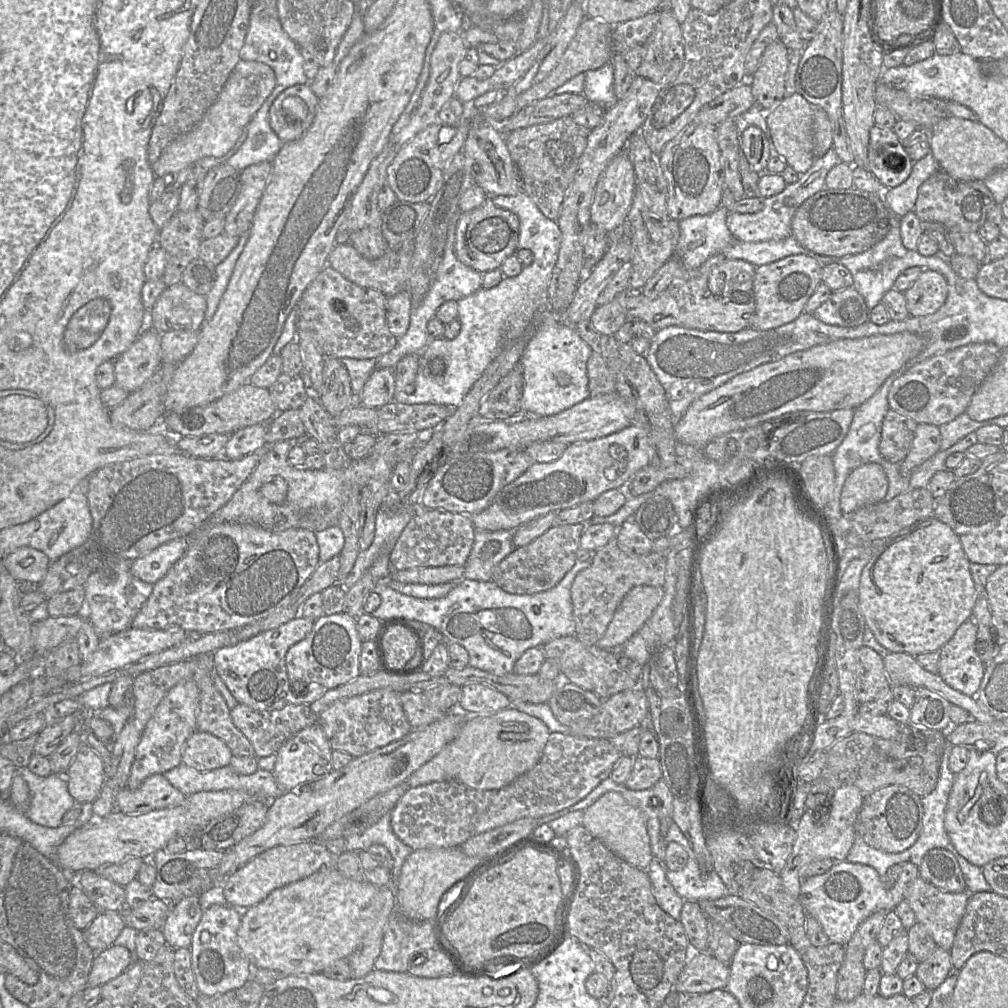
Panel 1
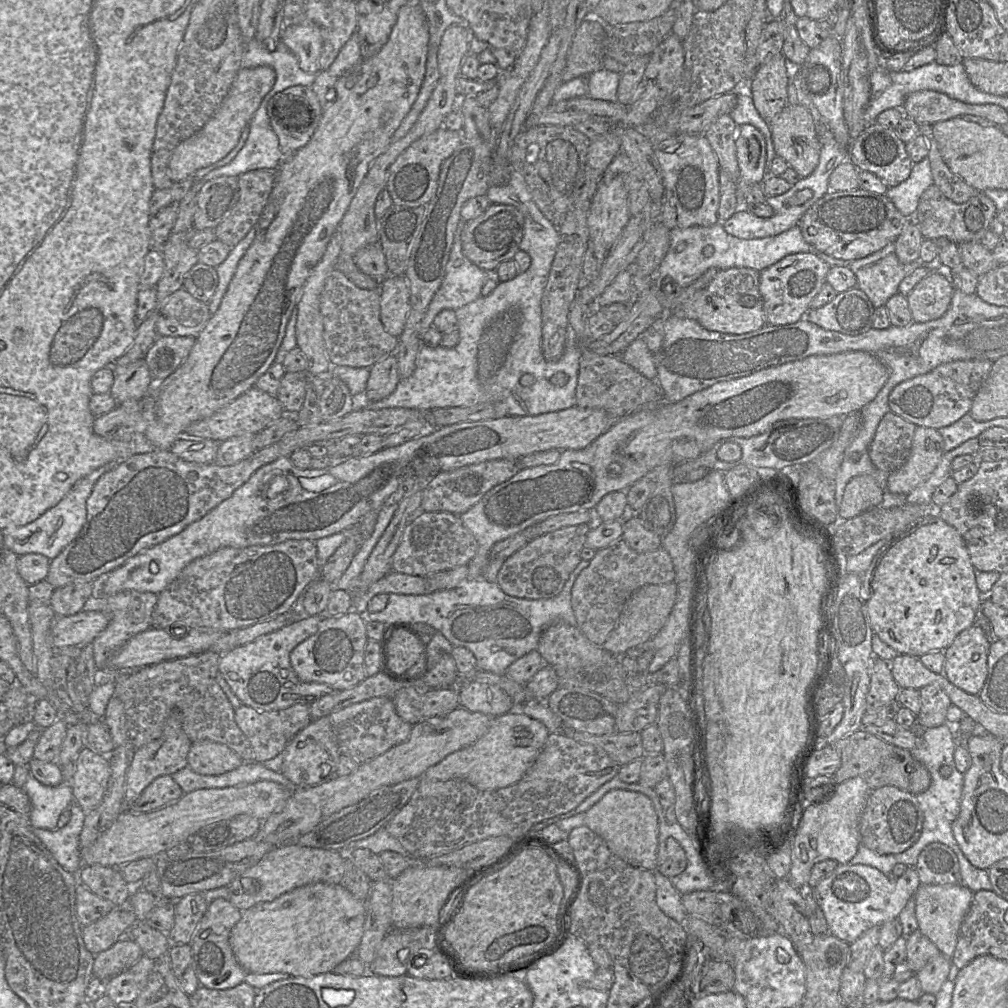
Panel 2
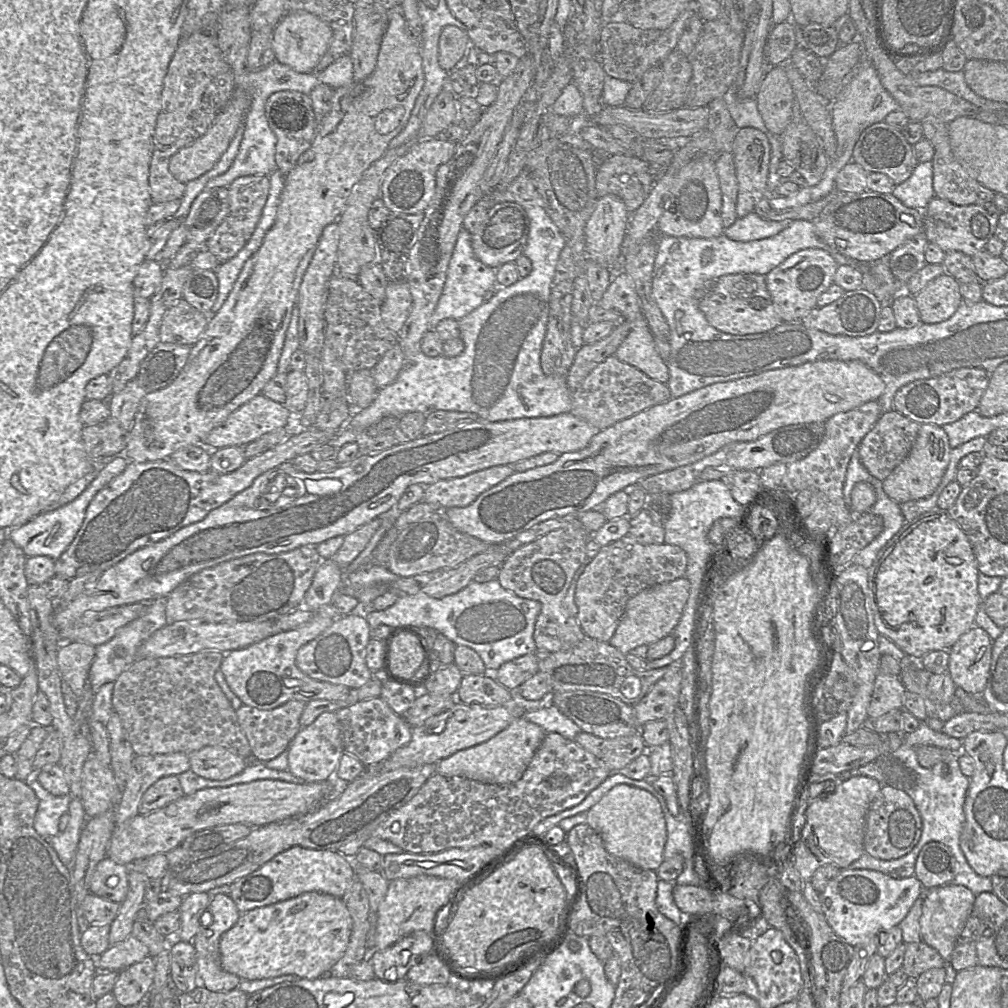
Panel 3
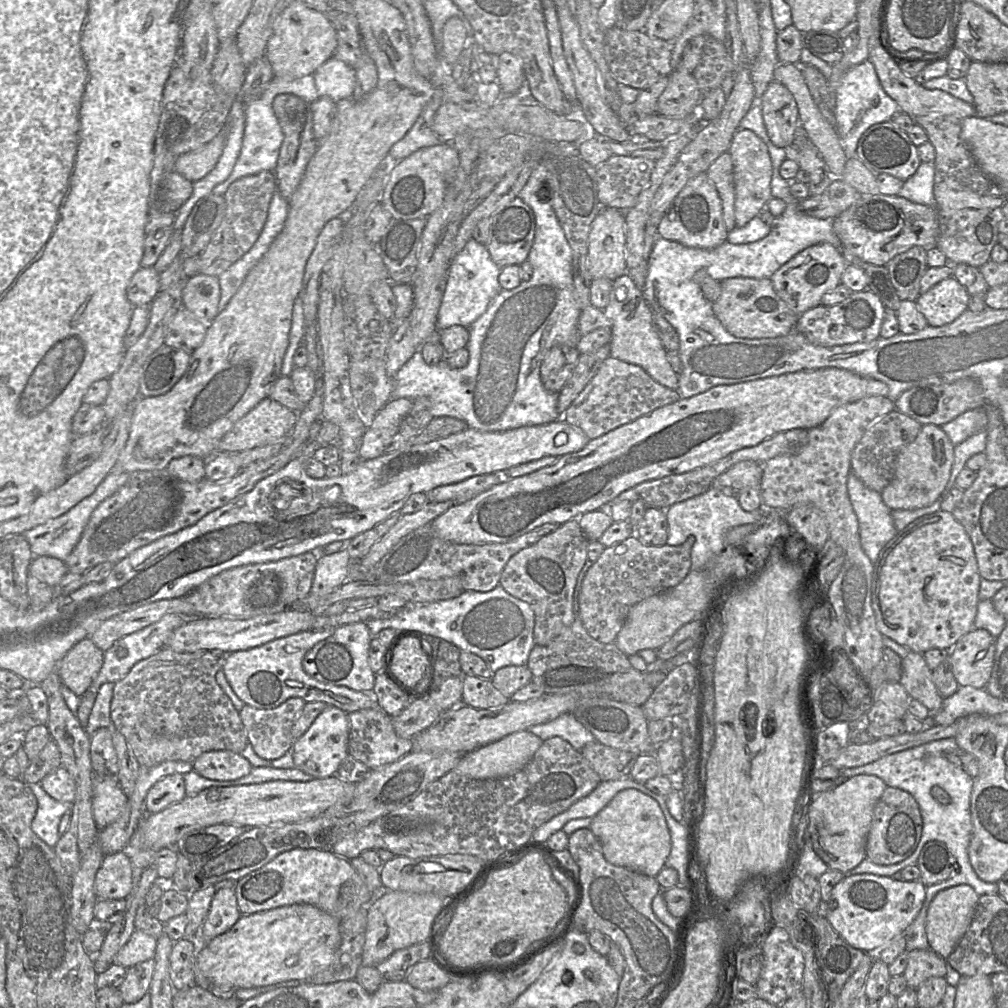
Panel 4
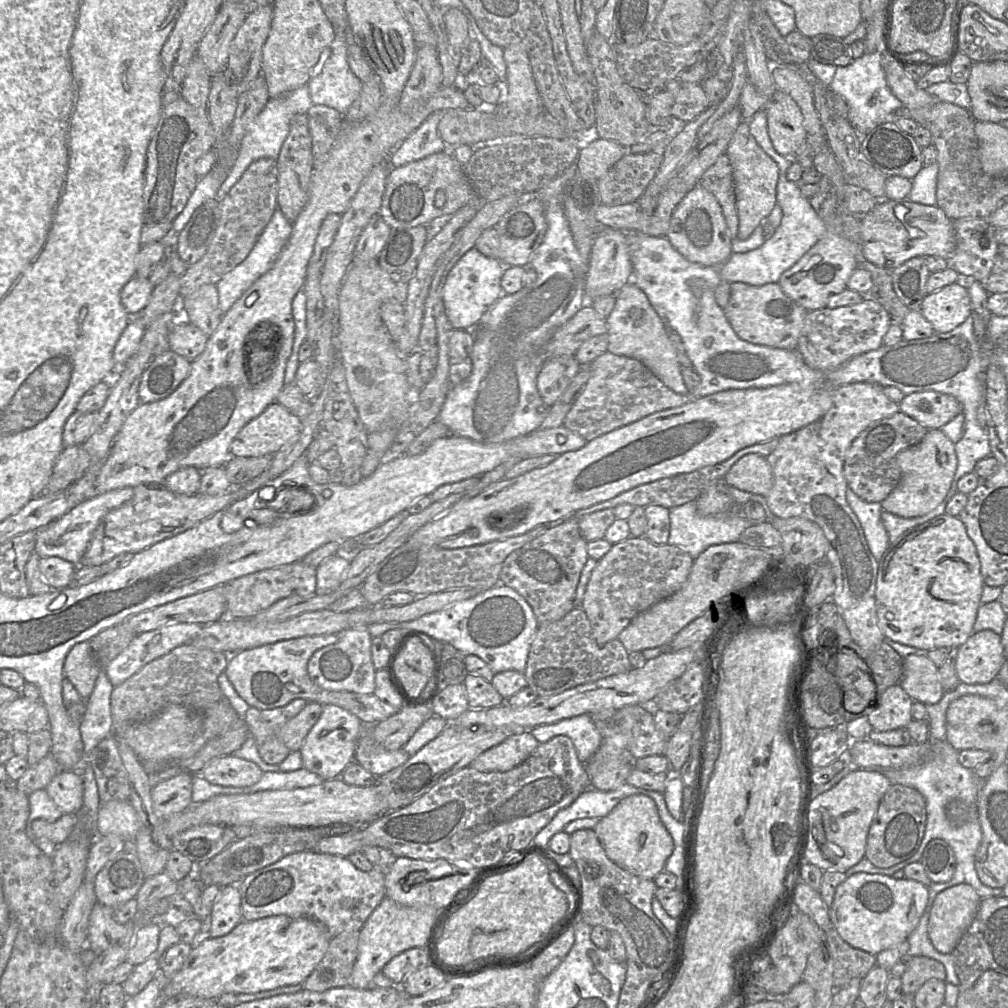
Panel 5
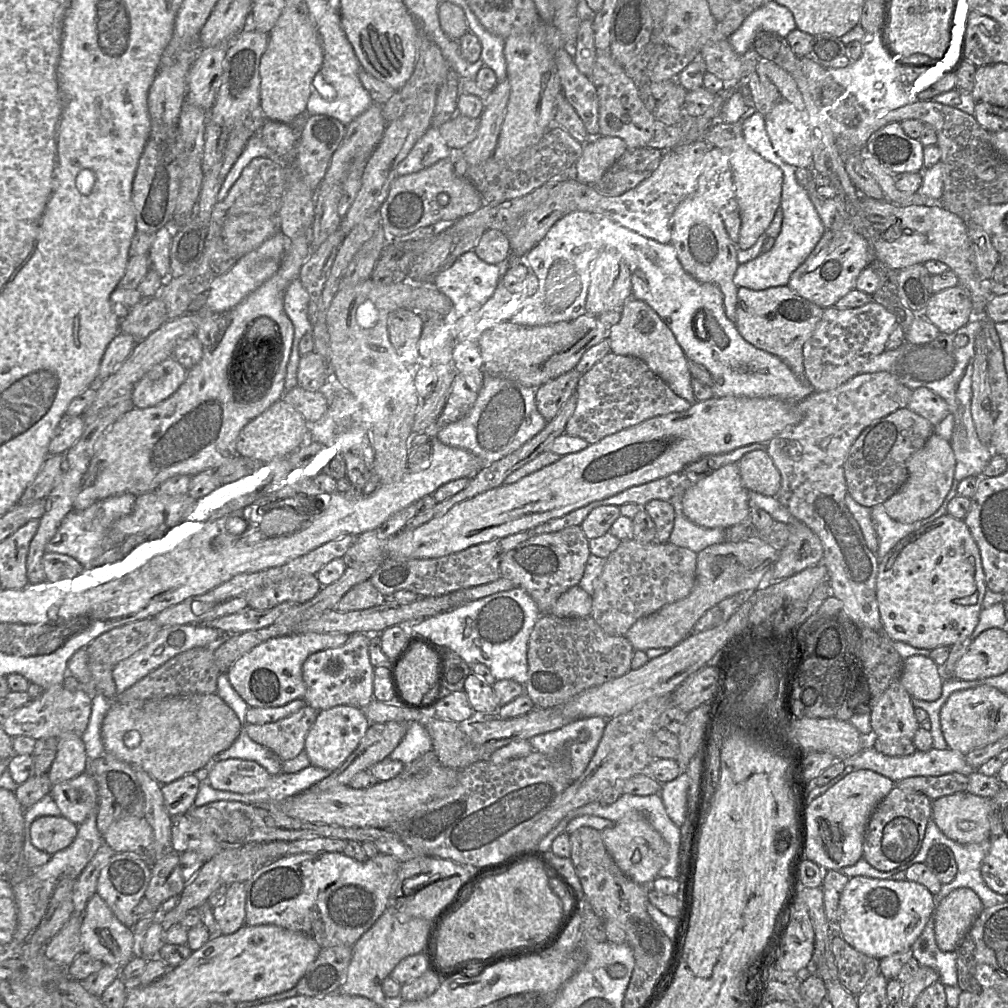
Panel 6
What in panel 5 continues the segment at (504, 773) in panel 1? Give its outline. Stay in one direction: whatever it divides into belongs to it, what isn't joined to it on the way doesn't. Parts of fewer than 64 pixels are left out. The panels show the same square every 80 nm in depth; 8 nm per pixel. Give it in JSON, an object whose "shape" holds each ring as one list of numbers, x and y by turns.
{"shape":[[525,731,486,750,471,762,470,767,483,772,508,771,525,761,539,744,530,731]]}

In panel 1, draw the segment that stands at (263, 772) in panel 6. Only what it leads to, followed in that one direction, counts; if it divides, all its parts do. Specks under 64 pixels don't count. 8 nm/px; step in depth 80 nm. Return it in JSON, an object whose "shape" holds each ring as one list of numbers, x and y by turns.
{"shape":[[195,730,182,748,182,763,198,771,229,766,233,754,218,737]]}

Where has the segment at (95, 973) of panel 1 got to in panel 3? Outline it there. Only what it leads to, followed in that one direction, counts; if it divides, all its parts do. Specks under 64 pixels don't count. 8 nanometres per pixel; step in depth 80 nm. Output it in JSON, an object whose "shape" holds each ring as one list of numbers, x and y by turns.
{"shape":[[130,935,124,941,111,945,99,957,96,957,98,958,95,961,96,974,97,969,103,972,124,970,141,962,147,956,149,956,147,946]]}

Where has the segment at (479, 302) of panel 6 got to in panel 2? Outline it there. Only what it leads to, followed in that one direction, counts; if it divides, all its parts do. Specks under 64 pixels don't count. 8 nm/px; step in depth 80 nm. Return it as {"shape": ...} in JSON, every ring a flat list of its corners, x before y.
{"shape":[[462,220,455,232,453,245,450,251,448,263,446,265,445,276,441,286,431,300,424,318,419,325,419,335,422,339,424,333,433,325,435,317,444,309,457,310,470,302,475,301,481,296,483,285,485,284,491,273,487,272,471,262,463,253,461,234,464,226]]}

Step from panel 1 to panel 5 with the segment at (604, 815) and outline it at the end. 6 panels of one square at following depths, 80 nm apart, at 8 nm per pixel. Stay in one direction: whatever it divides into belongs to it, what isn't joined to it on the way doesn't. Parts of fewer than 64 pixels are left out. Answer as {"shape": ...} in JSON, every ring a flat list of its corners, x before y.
{"shape":[[634,794,620,803,593,828,608,858,622,869,645,879,654,880,664,871,671,856,673,839,662,823,653,799]]}

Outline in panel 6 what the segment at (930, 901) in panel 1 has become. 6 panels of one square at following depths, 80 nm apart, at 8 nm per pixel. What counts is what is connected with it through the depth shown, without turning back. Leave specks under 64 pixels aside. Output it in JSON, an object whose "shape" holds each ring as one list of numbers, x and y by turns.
{"shape":[[957,888,944,897,935,917,935,938,939,949,956,951,983,909,981,899,970,888]]}

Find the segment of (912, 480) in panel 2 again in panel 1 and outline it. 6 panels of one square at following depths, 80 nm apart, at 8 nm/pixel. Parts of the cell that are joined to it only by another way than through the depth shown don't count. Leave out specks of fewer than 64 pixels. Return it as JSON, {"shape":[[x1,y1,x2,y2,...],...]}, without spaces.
{"shape":[[919,424,915,431,912,446,906,458,900,463,900,472,909,476,912,471,940,450,941,435,939,427]]}

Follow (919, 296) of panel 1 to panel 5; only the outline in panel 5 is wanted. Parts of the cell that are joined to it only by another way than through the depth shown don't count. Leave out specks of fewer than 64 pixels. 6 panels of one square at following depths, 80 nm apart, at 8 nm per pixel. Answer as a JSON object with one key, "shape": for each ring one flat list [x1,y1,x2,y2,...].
{"shape":[[963,281,927,294,919,310,938,333,952,331,973,312,970,295]]}

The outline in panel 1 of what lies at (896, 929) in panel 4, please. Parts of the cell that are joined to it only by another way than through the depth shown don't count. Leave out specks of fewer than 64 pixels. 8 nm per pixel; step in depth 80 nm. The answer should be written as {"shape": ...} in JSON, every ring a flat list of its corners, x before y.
{"shape":[[846,860,835,862,826,873,812,876,801,882,798,899,807,915,815,917,829,941,846,945,858,926,877,911,891,911,905,899,907,885,919,876,918,867,904,862,902,872,894,885,886,888,883,878,871,866,849,863]]}

